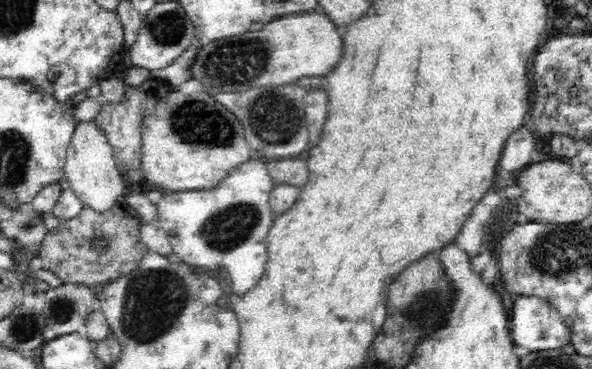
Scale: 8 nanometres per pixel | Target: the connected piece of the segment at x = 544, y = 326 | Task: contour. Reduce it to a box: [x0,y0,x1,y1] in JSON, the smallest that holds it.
[509,296,572,352]

